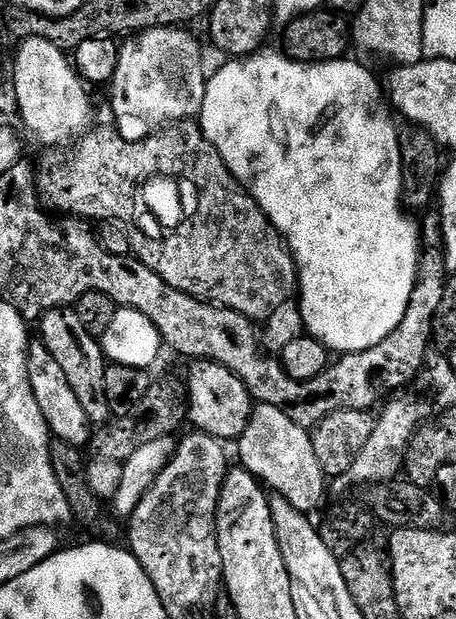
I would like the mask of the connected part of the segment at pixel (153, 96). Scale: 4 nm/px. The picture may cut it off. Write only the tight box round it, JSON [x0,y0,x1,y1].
[110,26,206,120]

